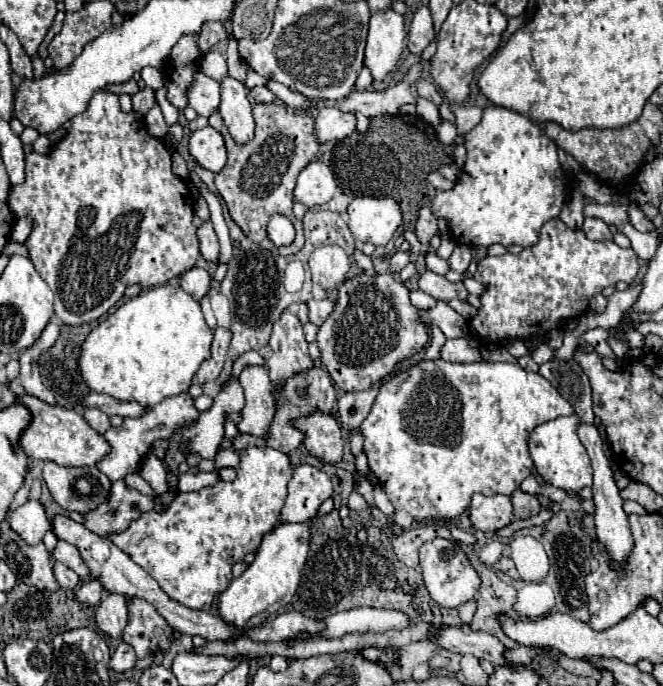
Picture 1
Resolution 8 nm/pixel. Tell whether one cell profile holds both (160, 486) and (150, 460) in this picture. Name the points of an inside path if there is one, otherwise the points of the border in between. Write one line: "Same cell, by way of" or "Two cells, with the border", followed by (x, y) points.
Same cell, by way of (159, 473)

